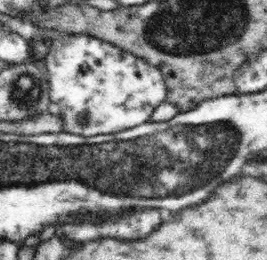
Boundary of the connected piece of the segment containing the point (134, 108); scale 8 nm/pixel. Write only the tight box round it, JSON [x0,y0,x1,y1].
[42,34,169,137]

